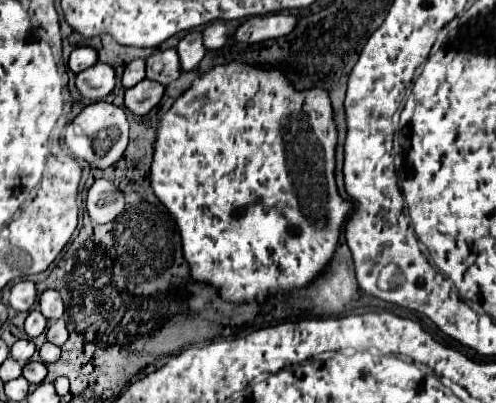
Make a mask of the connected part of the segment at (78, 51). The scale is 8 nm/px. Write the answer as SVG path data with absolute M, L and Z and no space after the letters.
M87 46L75 48L75 50L71 52L71 56L69 56L69 68L71 68L75 74L79 74L81 70L87 70L87 68L93 66L95 62L97 62L97 52L95 52L93 48L87 48Z

